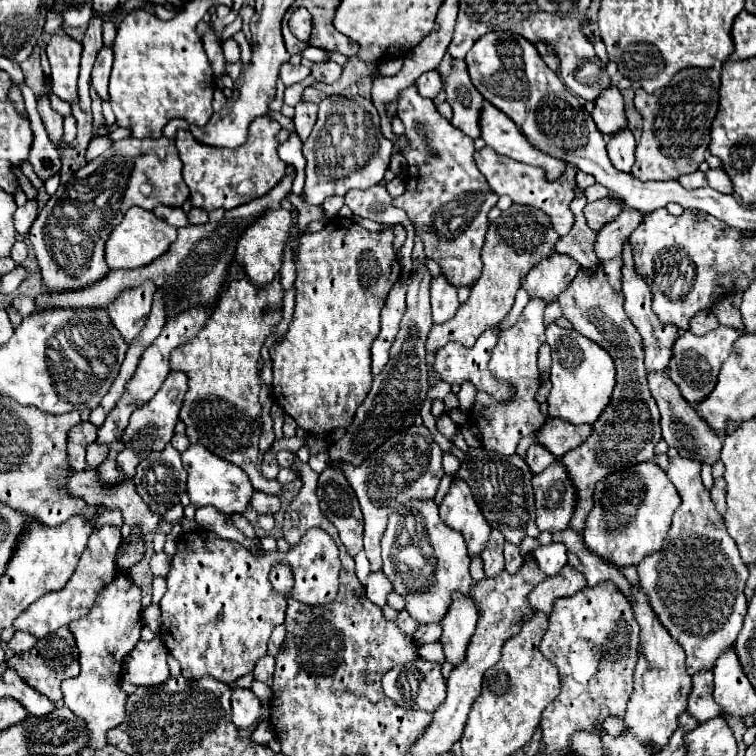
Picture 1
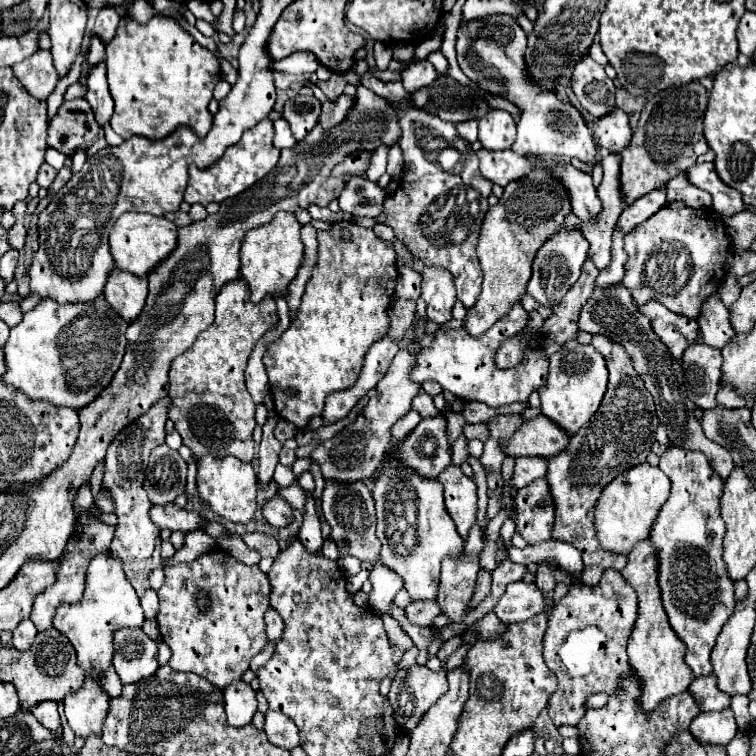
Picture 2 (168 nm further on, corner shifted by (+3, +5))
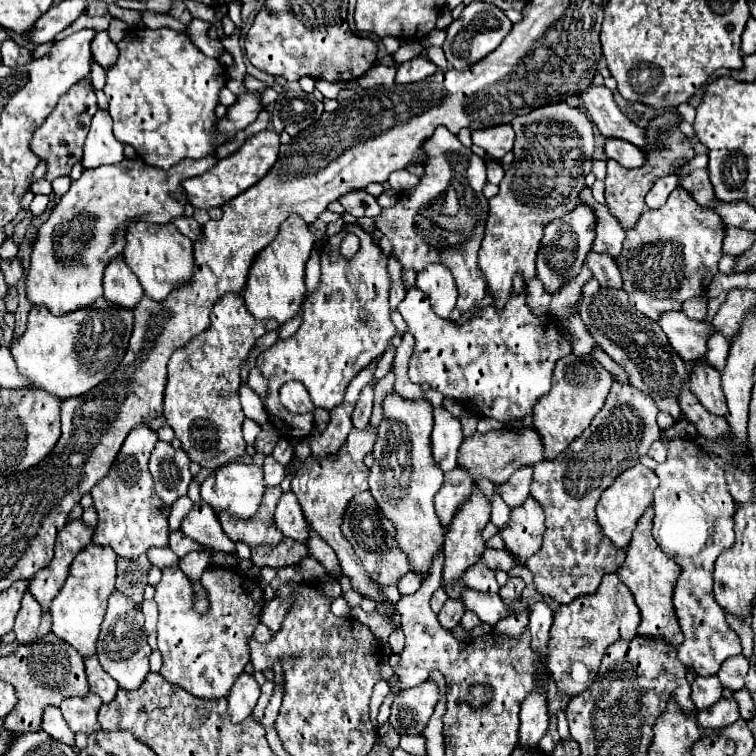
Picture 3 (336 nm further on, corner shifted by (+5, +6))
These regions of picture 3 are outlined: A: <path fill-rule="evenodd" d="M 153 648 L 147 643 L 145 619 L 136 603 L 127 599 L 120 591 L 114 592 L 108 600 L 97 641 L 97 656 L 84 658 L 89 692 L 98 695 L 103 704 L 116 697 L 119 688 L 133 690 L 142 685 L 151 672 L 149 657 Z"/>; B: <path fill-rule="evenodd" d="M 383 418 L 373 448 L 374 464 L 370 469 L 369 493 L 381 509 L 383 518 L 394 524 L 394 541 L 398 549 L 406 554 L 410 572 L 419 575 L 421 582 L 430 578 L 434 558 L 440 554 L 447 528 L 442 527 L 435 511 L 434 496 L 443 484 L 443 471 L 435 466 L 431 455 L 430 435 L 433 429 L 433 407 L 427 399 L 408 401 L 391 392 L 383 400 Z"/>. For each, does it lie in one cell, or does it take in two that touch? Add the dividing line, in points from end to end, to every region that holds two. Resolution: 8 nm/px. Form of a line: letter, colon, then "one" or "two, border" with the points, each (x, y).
A: two, border (97, 656), (97, 661), (119, 687)
B: one

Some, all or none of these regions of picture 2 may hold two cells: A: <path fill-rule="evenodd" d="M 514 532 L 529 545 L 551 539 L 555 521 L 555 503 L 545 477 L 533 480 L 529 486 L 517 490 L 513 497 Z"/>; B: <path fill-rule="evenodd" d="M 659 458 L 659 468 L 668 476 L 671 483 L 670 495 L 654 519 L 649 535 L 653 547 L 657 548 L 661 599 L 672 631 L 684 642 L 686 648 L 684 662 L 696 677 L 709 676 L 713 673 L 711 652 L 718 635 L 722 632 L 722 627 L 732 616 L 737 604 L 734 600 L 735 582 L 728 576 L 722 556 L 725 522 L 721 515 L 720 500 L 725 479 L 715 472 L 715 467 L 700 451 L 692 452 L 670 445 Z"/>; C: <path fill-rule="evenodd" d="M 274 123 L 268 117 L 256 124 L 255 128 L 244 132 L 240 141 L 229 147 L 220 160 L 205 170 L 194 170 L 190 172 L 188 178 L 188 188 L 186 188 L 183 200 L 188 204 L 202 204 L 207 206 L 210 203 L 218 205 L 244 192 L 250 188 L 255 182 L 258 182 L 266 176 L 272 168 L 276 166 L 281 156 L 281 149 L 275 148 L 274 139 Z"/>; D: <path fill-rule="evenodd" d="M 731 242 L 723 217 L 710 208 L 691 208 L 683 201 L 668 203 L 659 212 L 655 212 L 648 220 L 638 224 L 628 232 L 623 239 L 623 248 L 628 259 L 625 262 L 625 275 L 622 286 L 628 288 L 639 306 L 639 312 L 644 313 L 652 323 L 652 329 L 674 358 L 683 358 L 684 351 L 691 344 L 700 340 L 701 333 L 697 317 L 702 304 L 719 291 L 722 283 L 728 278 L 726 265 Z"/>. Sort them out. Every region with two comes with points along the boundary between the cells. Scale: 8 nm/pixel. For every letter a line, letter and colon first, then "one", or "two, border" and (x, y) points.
A: one
B: one
C: one
D: two, border (639, 306), (649, 299), (655, 299), (676, 314), (696, 319)

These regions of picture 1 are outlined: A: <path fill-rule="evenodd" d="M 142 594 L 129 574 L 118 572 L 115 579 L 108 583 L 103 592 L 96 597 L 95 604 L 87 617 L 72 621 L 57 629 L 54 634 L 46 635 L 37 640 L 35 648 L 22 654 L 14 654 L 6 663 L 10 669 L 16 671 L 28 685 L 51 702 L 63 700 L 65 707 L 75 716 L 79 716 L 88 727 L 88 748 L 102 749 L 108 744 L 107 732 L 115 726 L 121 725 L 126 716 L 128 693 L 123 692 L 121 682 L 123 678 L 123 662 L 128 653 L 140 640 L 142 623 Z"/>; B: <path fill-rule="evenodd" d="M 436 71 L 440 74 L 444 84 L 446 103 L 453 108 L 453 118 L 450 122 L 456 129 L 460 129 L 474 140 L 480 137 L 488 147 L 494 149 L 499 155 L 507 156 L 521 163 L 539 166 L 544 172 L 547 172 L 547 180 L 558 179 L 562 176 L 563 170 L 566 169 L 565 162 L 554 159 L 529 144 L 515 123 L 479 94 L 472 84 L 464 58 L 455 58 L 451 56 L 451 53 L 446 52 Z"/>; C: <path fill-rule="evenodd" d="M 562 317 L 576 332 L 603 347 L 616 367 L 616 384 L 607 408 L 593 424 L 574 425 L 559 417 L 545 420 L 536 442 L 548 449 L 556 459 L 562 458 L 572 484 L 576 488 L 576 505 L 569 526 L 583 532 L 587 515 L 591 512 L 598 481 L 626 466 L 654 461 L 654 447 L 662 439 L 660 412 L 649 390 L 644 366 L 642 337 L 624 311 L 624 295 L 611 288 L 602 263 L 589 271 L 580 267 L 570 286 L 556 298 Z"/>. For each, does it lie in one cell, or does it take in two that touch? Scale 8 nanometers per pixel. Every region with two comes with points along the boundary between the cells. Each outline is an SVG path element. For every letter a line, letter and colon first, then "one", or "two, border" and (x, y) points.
A: two, border (68, 625), (78, 652), (79, 671), (75, 676), (66, 678), (59, 685), (62, 698)
B: two, border (484, 100), (478, 113), (477, 124), (480, 136)
C: two, border (592, 424), (588, 436), (561, 457)

